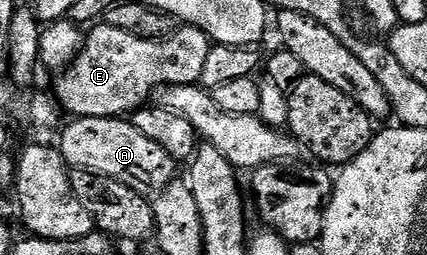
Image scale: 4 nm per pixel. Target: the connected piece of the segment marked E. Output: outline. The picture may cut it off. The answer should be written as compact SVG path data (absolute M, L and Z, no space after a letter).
M99 23L90 30L91 34L82 38L79 51L66 69L58 74L53 88L53 96L58 108L72 118L77 117L117 117L130 115L144 108L152 100L153 94L164 85L197 85L201 70L213 44L205 31L195 25L184 24L166 39L155 40L139 36L128 28Z

